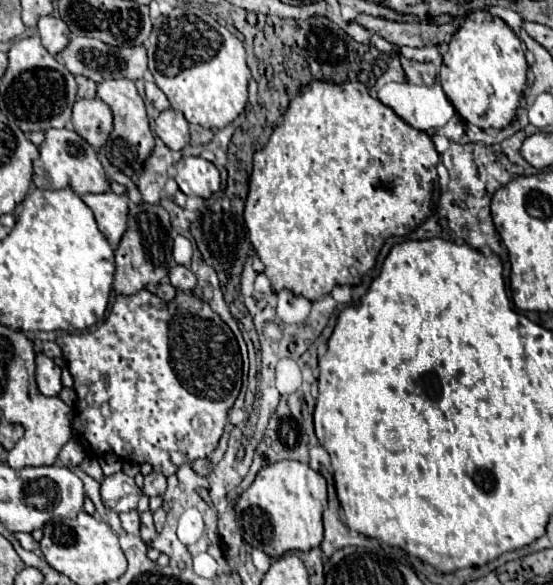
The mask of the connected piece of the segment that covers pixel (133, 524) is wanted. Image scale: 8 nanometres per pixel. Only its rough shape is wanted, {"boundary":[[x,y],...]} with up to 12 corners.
{"boundary":[[137,510],[119,514],[127,534],[139,534]]}

